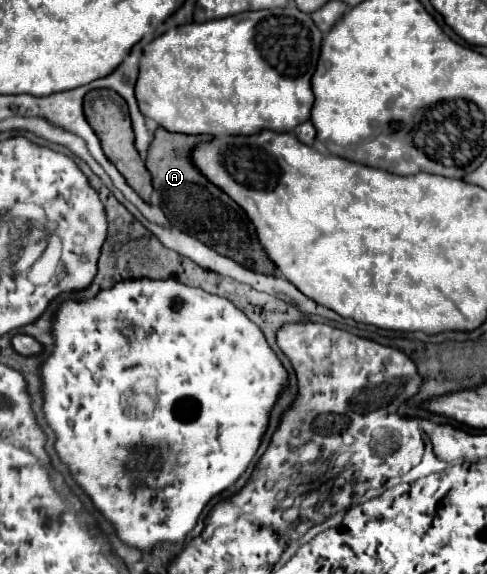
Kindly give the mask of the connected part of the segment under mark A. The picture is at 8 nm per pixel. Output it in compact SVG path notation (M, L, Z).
M161 126L155 130L155 138L149 146L145 164L153 178L153 190L161 210L165 212L165 216L173 226L199 238L219 254L237 260L249 270L257 270L263 274L275 272L275 266L265 256L247 214L223 190L213 186L201 172L197 172L195 166L191 164L189 152L199 140L201 136L173 134Z

